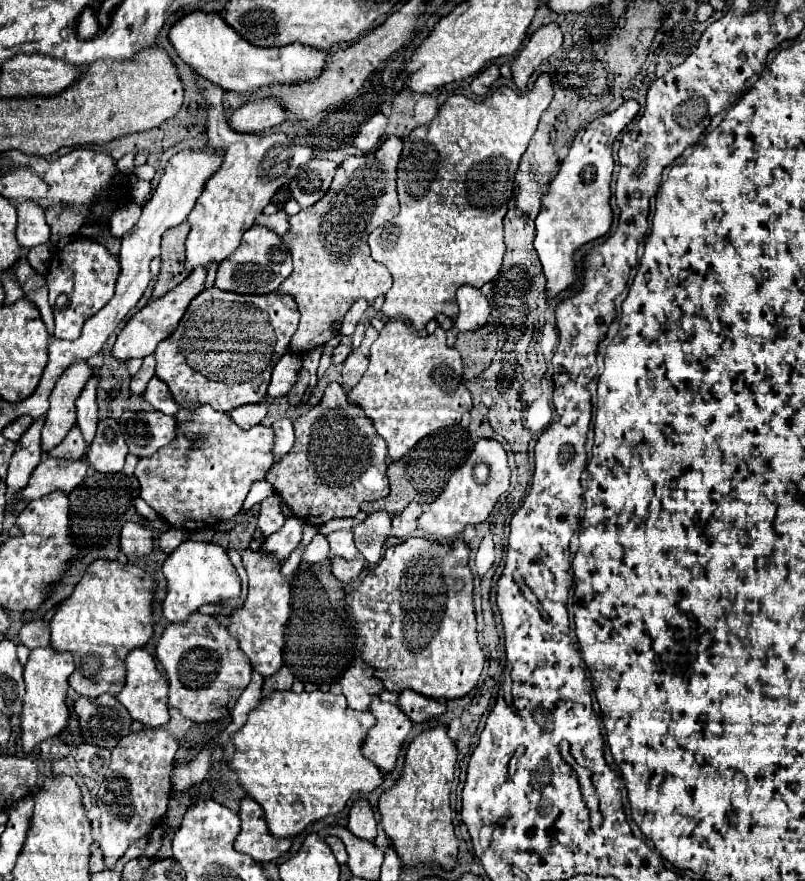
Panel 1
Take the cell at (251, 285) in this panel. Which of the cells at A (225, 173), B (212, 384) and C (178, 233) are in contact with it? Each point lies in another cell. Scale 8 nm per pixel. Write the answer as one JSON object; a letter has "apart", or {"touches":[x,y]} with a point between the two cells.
{"A":{"touches":[238,245]},"B":{"touches":[244,293]},"C":"apart"}

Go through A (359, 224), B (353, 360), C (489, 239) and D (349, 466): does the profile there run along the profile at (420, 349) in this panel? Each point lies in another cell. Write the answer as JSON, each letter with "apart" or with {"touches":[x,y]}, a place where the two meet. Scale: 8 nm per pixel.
{"A":"apart","B":{"touches":[368,363]},"C":{"touches":[405,321]},"D":{"touches":[371,421]}}

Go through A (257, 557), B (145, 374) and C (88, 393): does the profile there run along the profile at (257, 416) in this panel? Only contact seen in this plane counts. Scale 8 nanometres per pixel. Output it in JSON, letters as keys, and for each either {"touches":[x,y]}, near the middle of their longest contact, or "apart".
{"A":"apart","B":"apart","C":"apart"}

